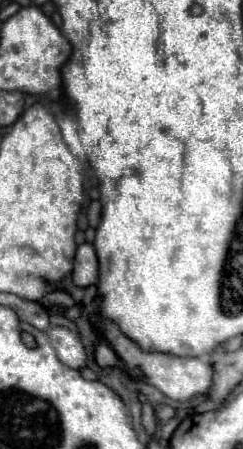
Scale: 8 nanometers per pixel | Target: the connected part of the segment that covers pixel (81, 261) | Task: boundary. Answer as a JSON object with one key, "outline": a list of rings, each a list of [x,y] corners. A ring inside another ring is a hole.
{"outline":[[[81,244],[75,254],[75,268],[73,268],[73,284],[79,288],[93,286],[97,282],[97,256],[93,244]]]}

